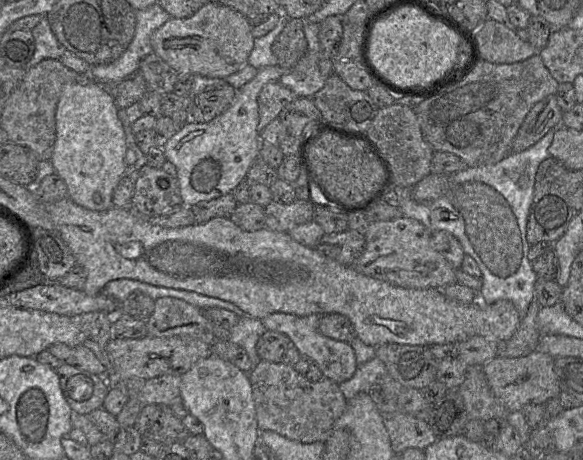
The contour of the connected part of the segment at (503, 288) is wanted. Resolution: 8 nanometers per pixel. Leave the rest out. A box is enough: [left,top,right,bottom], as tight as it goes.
[398,124,563,319]

